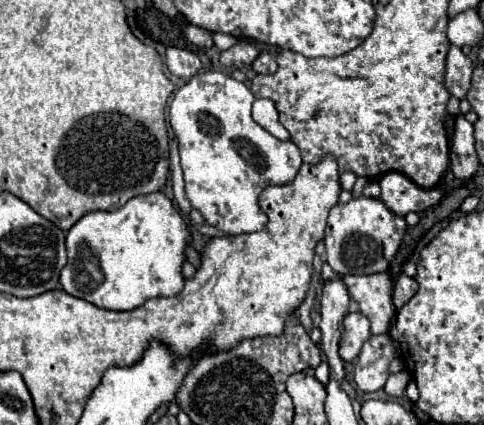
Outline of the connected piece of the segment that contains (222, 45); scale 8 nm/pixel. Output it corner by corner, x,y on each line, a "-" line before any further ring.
215,32
215,34
213,34
213,42
215,42
215,46
217,46
219,50
227,50
227,48
231,48
231,46
237,42
237,38
235,38
235,36
229,36
229,34

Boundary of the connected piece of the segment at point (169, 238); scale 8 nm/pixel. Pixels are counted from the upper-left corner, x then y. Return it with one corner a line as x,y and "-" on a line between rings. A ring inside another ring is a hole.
163,192
131,198
123,208
113,212
89,212
67,232
67,256
69,262
61,270
61,288
81,300
87,300
105,310
133,310
145,300
159,296
175,296
183,288
181,266
185,260
185,244
189,240
189,228
181,212
165,198

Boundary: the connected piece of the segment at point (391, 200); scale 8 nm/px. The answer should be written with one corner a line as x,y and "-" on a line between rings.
387,172
379,178
381,200
383,204
395,212
397,216
405,216
409,212
423,212
443,198
443,188
419,188
407,176
399,172

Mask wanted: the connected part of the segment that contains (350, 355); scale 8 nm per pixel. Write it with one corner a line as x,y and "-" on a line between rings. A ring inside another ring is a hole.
357,312
357,314
347,314
343,322
343,336
339,344
339,356
345,362
353,362
357,354
361,352
361,346
369,340
369,320

